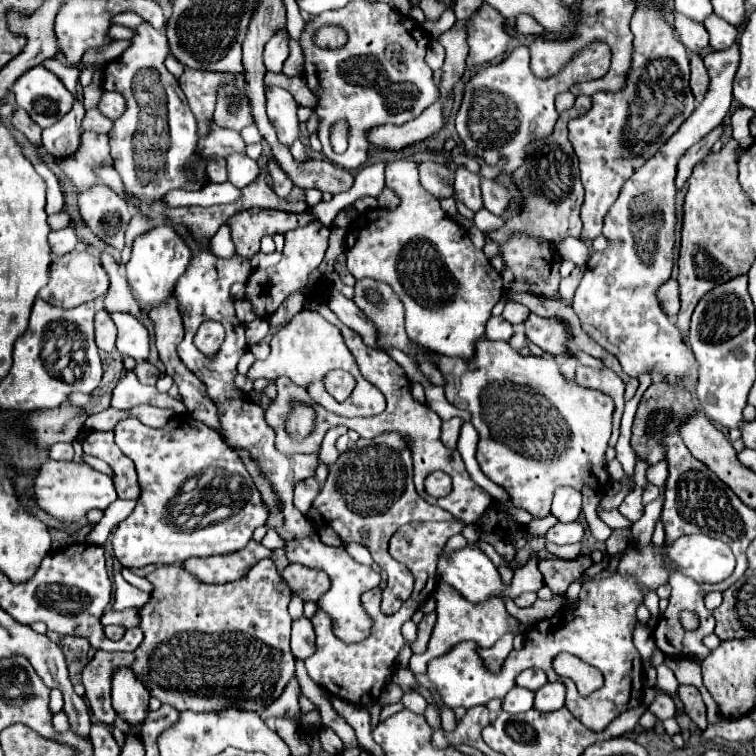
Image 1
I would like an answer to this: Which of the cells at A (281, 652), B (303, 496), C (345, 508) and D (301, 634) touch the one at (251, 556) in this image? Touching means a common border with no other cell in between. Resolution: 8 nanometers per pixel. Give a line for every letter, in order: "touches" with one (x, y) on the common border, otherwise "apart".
A: touches (222, 582)
B: apart
C: apart
D: apart

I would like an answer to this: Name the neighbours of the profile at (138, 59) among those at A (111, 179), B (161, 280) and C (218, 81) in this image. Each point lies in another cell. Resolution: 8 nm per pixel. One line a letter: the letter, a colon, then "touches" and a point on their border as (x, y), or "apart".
A: touches (121, 180)
B: touches (162, 225)
C: touches (189, 107)

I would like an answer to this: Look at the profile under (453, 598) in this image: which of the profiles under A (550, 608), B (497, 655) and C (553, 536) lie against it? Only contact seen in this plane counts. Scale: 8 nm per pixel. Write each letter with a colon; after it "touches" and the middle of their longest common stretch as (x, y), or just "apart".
A: touches (510, 612)
B: touches (498, 640)
C: apart

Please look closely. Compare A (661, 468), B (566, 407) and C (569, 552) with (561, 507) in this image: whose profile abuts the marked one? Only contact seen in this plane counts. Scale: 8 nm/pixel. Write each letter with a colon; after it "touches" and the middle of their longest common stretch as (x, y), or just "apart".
A: apart
B: touches (558, 488)
C: apart

